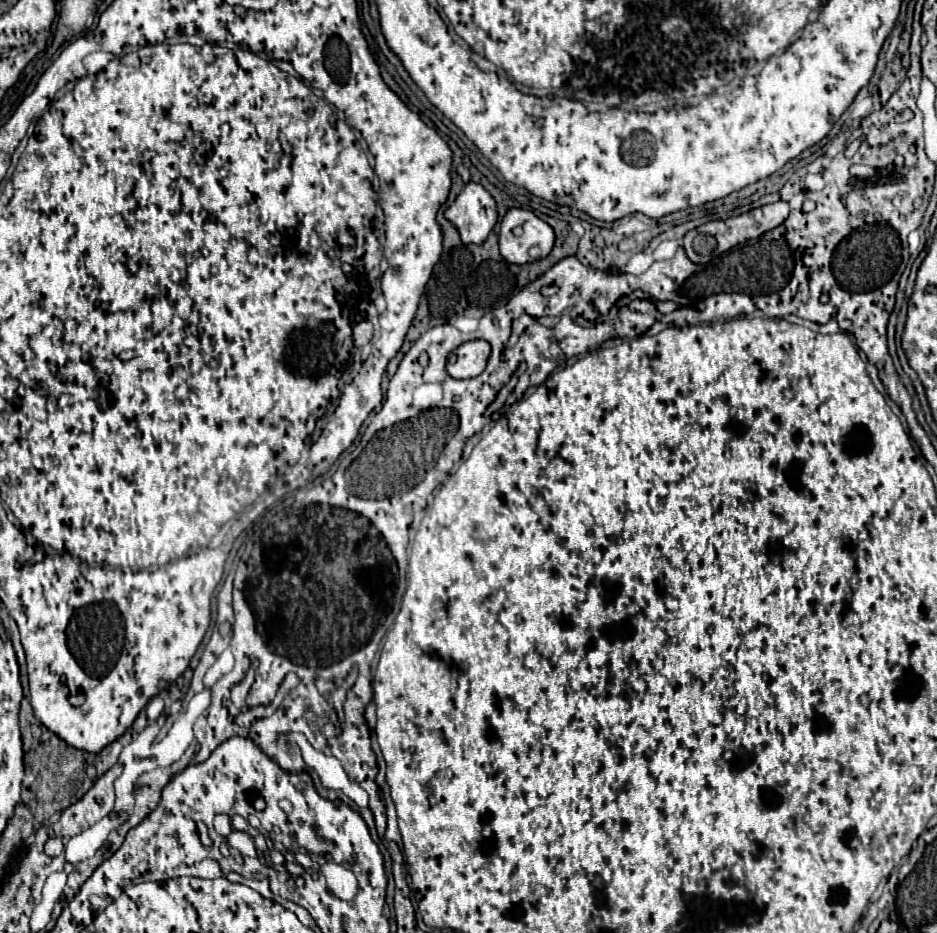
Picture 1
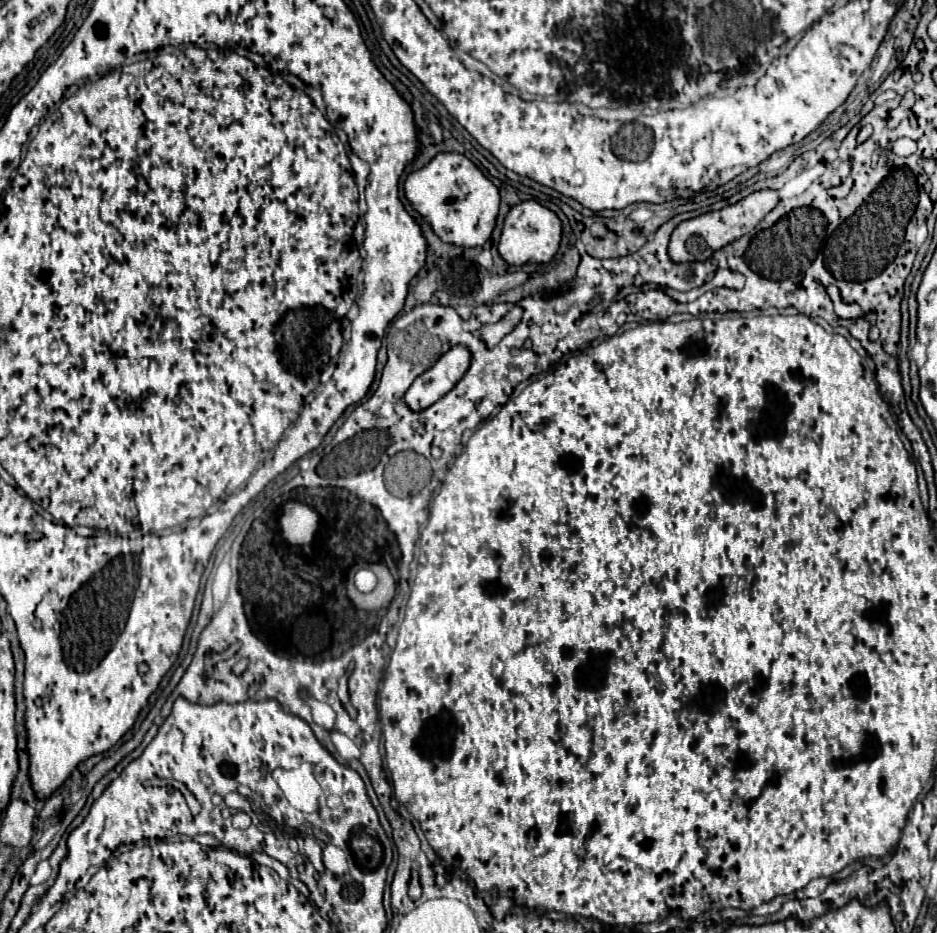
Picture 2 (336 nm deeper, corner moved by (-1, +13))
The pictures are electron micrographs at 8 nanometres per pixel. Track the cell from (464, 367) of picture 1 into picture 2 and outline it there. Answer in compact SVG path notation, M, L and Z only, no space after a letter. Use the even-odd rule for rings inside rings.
M453 346L427 372L417 376L403 400L413 412L421 412L445 396L467 372L471 354L463 346Z

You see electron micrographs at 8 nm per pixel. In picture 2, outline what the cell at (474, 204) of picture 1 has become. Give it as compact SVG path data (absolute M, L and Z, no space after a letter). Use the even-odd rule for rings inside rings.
M439 152L423 168L407 174L403 184L405 200L417 210L431 230L449 244L475 248L483 246L495 228L499 212L499 190L483 172L459 152Z

